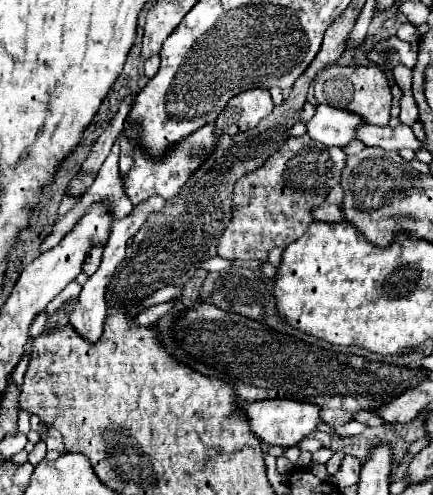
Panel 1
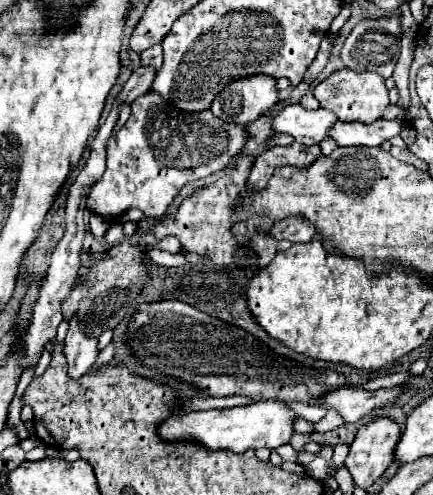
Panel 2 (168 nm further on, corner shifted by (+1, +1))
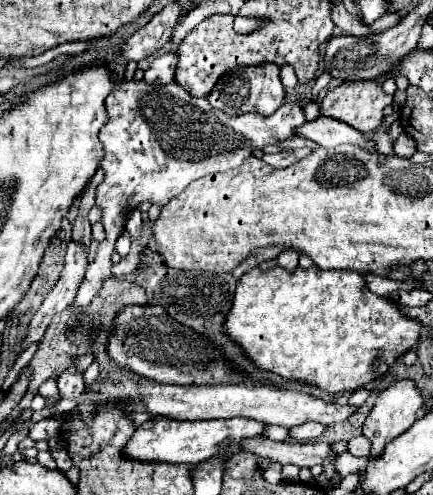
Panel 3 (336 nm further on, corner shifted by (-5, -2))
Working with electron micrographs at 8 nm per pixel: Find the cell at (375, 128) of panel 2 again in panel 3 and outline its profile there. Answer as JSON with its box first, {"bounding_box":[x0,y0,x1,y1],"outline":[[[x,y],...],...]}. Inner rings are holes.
{"bounding_box":[294,118,376,150],"outline":[[[318,118],[312,122],[302,124],[302,128],[294,128],[296,136],[304,138],[304,140],[312,140],[324,148],[336,148],[340,144],[356,144],[360,148],[366,150],[376,150],[376,144],[366,138],[362,132],[350,128],[348,124],[342,124],[338,120],[330,120],[330,118]]]}

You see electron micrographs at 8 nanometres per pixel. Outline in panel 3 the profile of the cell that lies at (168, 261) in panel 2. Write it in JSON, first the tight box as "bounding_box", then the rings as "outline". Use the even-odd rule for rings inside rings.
{"bounding_box":[125,209,142,236],"outline":[[[138,209],[132,210],[132,214],[128,217],[128,221],[126,222],[125,230],[129,232],[131,236],[139,236],[142,227],[142,216]]]}

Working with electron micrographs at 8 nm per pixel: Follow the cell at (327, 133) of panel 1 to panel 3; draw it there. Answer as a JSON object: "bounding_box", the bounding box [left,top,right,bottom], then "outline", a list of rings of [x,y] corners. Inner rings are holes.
{"bounding_box":[67,80,306,333],"outline":[[[114,80],[114,90],[106,98],[106,112],[108,112],[108,122],[100,130],[100,142],[104,144],[104,160],[102,168],[106,172],[104,182],[98,186],[96,194],[96,204],[102,206],[102,224],[106,230],[106,238],[98,244],[98,252],[94,262],[88,264],[88,272],[78,288],[76,300],[74,300],[74,314],[70,318],[67,326],[67,333],[76,321],[75,315],[82,312],[90,300],[98,294],[102,288],[102,282],[110,278],[110,268],[112,268],[112,252],[118,236],[124,232],[126,226],[126,216],[134,210],[144,200],[150,200],[152,204],[164,206],[166,200],[172,200],[178,196],[190,182],[210,174],[210,172],[226,172],[242,164],[252,150],[264,148],[268,144],[276,144],[278,140],[286,140],[294,136],[294,128],[302,126],[306,122],[304,112],[298,104],[282,104],[272,116],[254,116],[254,112],[242,114],[242,116],[226,116],[226,112],[218,112],[216,108],[210,106],[206,98],[194,98],[190,96],[182,86],[178,84],[148,84],[144,80]]]}

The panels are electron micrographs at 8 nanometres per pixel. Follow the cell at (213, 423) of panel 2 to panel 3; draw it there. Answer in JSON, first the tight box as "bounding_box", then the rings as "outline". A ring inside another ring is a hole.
{"bounding_box":[122,416,264,464],"outline":[[[156,416],[134,430],[134,436],[122,448],[122,456],[136,462],[168,462],[168,464],[198,464],[220,452],[240,452],[242,438],[262,436],[264,424],[248,418],[226,418],[226,420],[194,420],[180,422],[166,416]]]}

